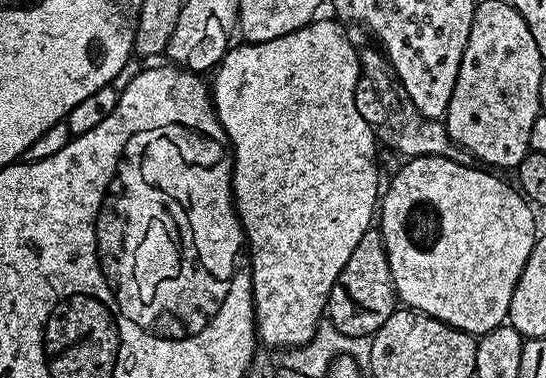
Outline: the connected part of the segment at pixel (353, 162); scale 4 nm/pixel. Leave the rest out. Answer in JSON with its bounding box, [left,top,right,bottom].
[211,19,379,350]

